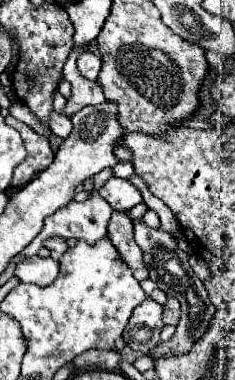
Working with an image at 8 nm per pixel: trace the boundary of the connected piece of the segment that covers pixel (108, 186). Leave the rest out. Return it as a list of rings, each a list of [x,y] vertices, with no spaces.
[[[111,177],[99,189],[99,195],[117,211],[129,211],[141,201],[141,193],[137,191],[137,187],[133,187],[127,179],[119,179],[119,177]]]

